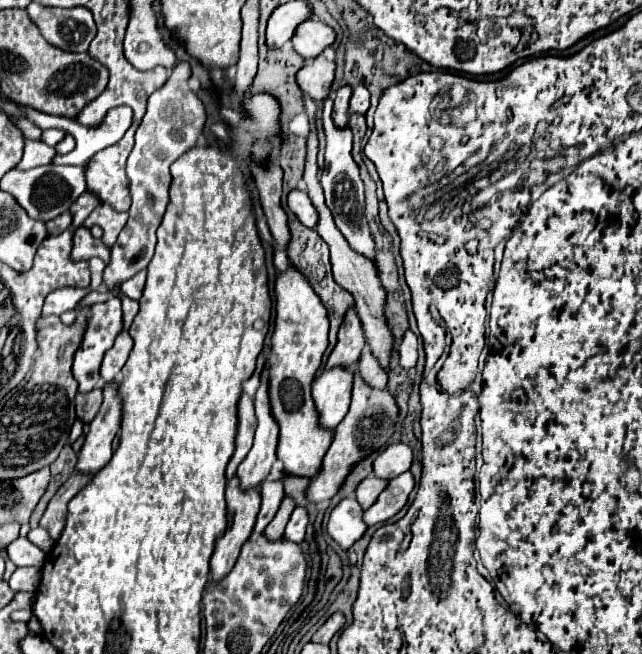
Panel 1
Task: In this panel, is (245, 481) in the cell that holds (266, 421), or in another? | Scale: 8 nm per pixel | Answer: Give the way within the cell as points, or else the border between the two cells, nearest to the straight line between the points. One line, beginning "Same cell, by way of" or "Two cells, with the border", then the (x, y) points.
Same cell, by way of (245, 477)

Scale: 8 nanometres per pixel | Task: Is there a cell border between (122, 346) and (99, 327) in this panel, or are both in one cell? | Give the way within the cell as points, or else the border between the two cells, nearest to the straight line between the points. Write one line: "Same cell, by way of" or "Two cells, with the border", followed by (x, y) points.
Two cells, with the border (103, 383), (100, 370), (104, 356), (106, 355), (106, 352), (109, 349), (112, 349), (115, 339), (120, 335), (120, 332), (123, 329)

